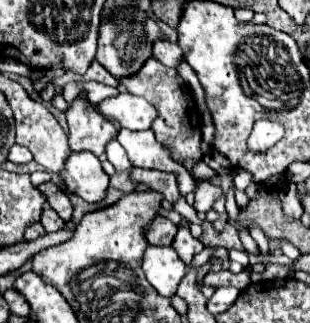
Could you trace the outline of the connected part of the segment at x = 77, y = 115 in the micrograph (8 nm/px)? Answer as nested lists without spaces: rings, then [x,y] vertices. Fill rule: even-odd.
[[[83,92],[67,104],[71,150],[89,150],[95,156],[101,156],[105,152],[105,146],[117,136],[115,124],[99,114]]]

